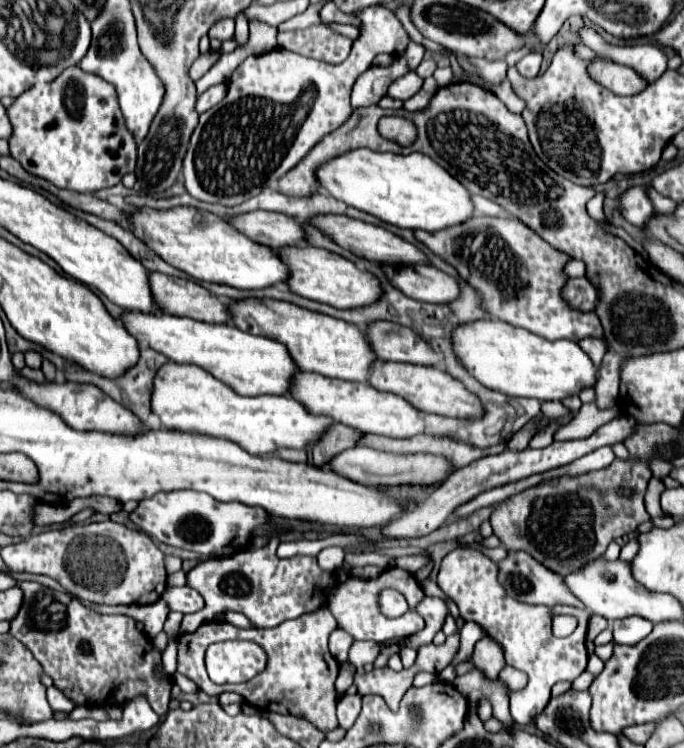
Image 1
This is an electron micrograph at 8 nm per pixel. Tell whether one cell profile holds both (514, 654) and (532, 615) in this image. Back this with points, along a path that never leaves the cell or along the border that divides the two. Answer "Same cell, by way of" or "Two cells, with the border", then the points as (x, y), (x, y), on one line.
Same cell, by way of (517, 635)

